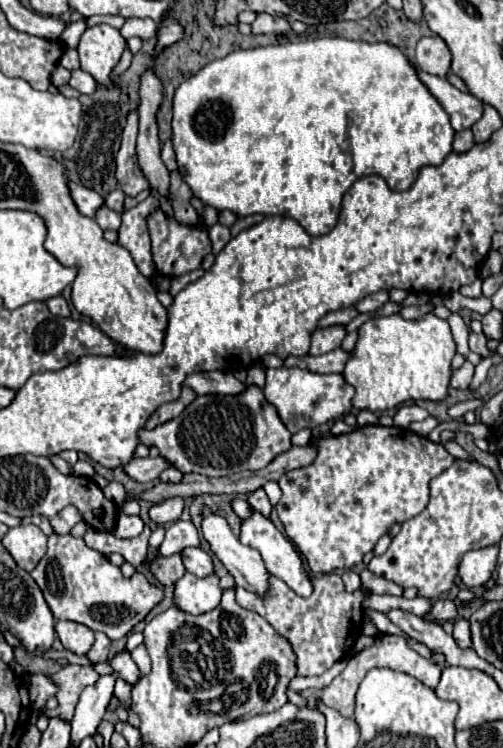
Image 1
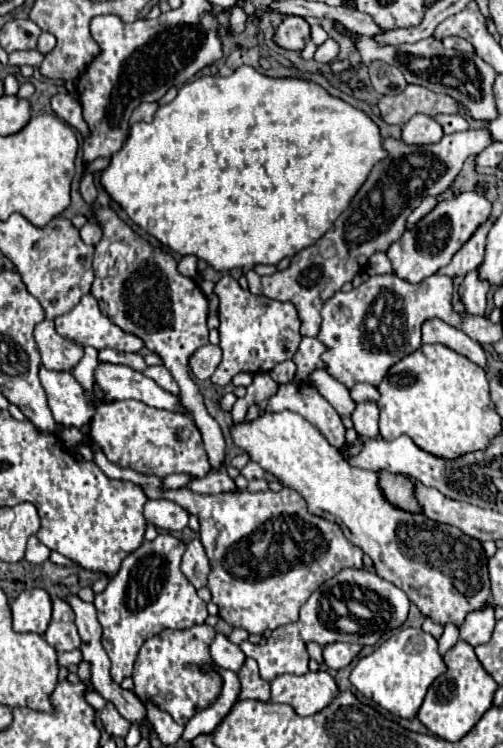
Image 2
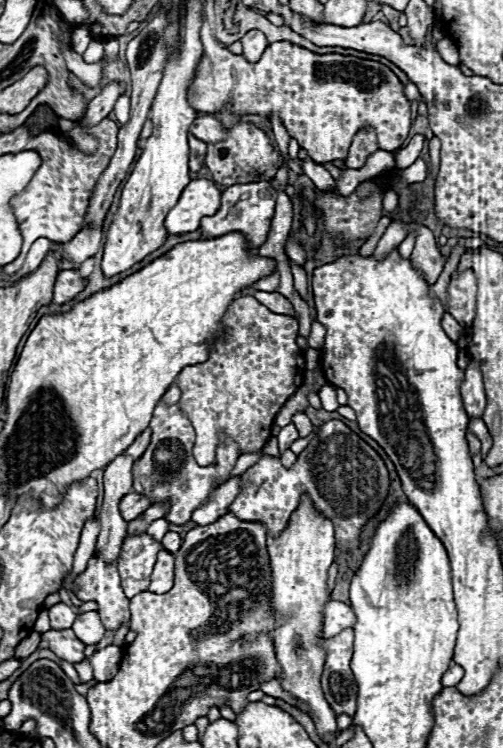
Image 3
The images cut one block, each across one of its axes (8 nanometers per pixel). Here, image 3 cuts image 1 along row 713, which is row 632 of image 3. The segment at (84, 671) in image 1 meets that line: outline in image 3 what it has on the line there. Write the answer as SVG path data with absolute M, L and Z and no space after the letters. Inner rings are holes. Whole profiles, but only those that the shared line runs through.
M71 628L64 630L49 630L42 634L42 638L48 642L48 648L58 654L62 660L68 662L80 662L84 660L84 644L76 638Z

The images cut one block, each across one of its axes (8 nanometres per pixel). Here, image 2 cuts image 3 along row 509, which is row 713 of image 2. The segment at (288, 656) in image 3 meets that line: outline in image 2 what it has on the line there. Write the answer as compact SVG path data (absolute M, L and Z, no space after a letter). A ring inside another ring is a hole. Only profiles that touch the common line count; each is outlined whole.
M324 670L308 672L304 676L276 676L276 680L272 680L270 686L272 702L290 704L300 716L312 716L320 712L338 694L334 678Z

